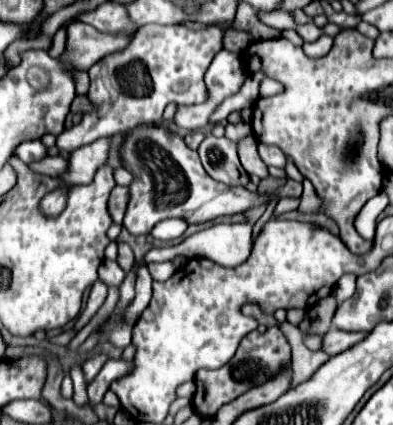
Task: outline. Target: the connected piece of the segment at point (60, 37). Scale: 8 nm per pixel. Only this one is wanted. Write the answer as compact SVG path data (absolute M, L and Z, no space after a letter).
M64 25L53 37L51 51L49 51L49 55L51 55L51 57L58 58L63 53L66 44L66 38L66 25Z

